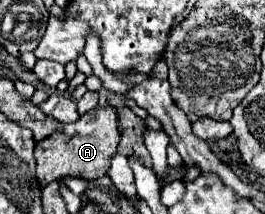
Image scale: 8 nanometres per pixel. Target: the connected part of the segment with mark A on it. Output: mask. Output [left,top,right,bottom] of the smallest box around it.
[34,107,122,189]

